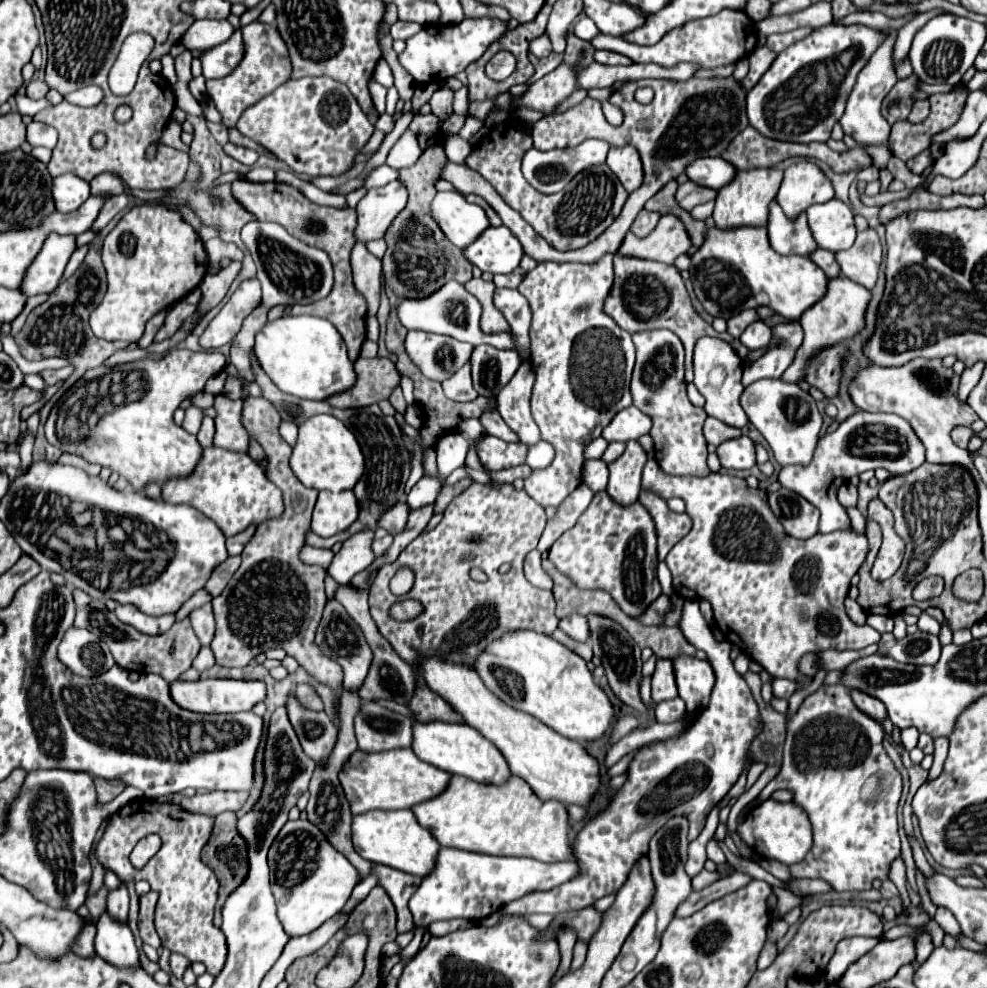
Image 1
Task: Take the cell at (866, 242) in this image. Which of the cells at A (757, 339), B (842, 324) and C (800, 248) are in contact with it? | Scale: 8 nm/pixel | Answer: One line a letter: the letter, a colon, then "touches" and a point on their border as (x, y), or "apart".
A: apart
B: touches (856, 282)
C: apart

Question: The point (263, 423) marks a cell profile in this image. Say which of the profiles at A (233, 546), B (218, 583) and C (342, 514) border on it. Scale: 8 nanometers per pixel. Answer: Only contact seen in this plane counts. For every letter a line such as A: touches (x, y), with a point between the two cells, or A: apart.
A: touches (248, 541)
B: touches (230, 577)
C: touches (313, 510)

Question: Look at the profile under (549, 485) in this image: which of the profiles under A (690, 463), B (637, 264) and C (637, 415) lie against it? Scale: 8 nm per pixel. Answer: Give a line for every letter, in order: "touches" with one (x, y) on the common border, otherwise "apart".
A: touches (632, 369)
B: touches (609, 313)
C: touches (614, 416)

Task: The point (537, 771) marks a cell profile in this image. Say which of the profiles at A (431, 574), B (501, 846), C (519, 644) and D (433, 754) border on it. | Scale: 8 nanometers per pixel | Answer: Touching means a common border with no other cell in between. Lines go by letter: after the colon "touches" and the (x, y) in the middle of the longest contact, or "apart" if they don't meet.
A: touches (434, 690)
B: touches (536, 793)
C: touches (525, 712)
D: touches (492, 744)

